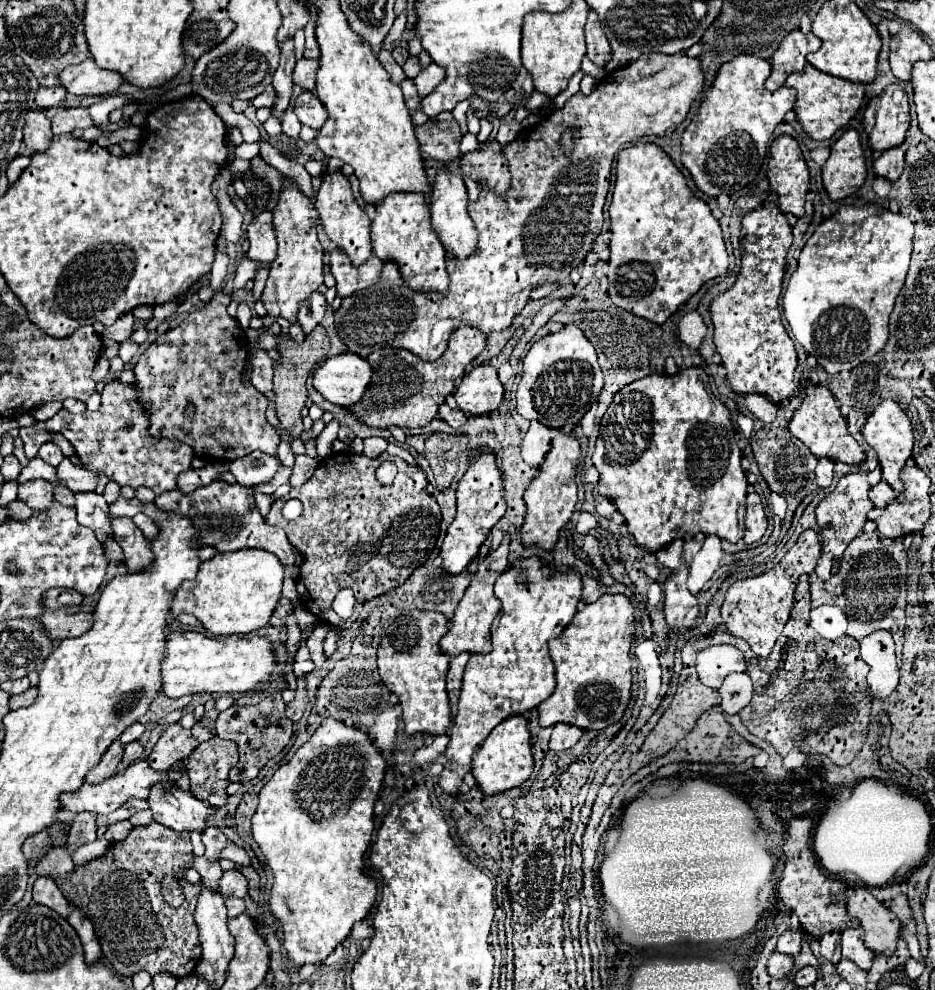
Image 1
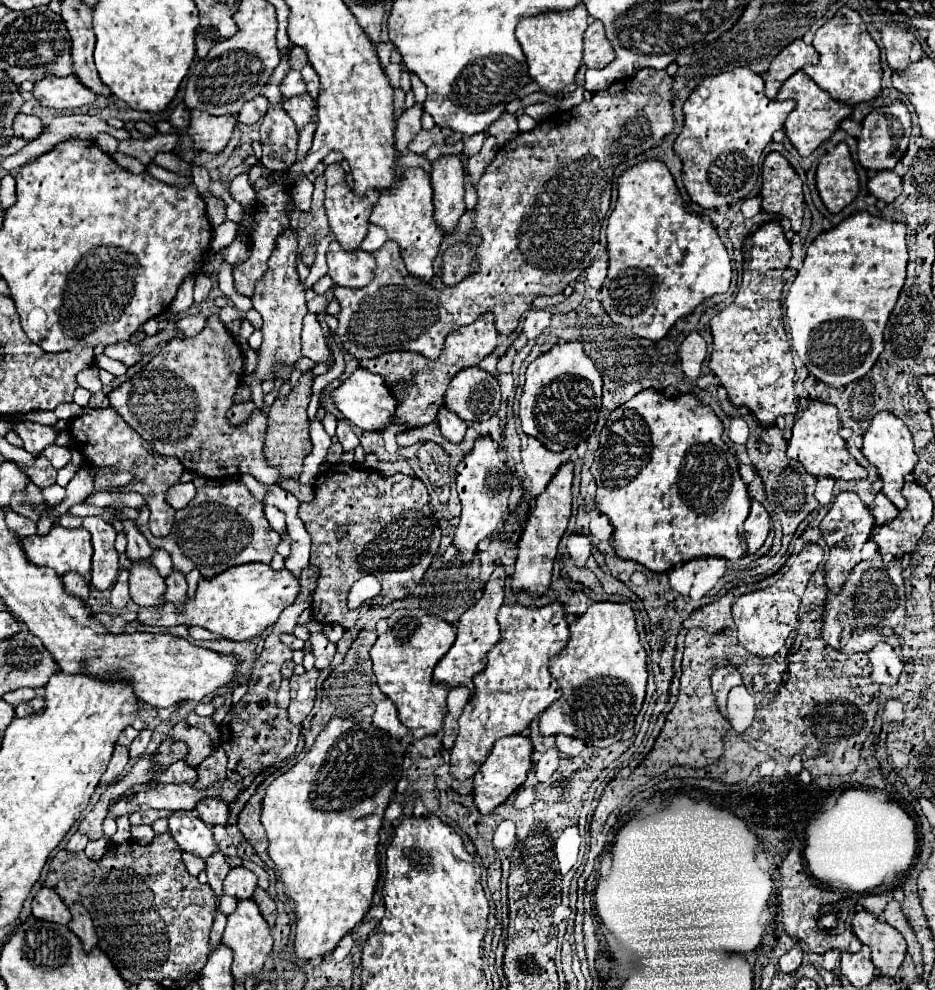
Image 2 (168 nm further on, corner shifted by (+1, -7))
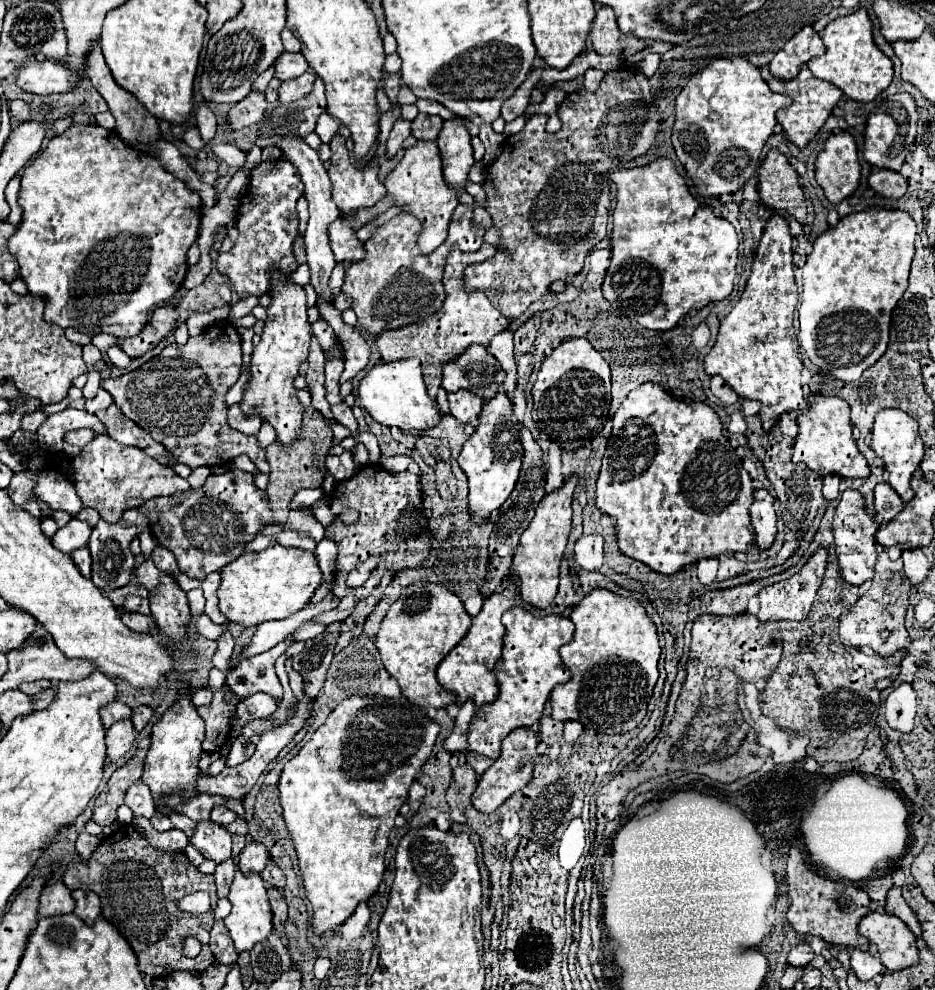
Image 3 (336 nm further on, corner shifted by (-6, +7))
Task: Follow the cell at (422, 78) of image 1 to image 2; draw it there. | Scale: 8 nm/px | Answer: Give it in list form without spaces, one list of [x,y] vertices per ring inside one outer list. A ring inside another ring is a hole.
[[[416,104],[410,110],[406,110],[398,120],[396,120],[396,130],[394,130],[394,146],[398,152],[404,152],[410,144],[410,140],[420,132],[420,116],[422,116],[422,106]]]

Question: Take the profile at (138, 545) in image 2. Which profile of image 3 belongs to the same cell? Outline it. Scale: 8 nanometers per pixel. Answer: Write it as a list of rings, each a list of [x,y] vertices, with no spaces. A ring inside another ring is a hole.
[[[155,546],[153,548],[153,554],[151,554],[151,560],[153,560],[153,564],[159,568],[159,570],[165,570],[165,572],[169,572],[173,578],[177,578],[177,564],[175,564],[175,556],[167,550],[167,548],[163,548],[163,546]]]

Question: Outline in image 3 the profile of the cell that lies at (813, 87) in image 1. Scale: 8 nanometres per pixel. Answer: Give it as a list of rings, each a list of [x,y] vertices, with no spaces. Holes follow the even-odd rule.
[[[807,64],[801,68],[801,72],[791,82],[779,82],[767,70],[763,70],[763,78],[773,92],[783,92],[783,94],[789,94],[793,98],[793,104],[789,108],[781,108],[777,112],[777,122],[783,126],[789,140],[799,148],[805,148],[815,138],[815,134],[821,130],[821,126],[831,116],[837,102],[843,98],[843,92],[839,92],[839,88],[835,88],[831,82],[823,82],[823,80],[815,78],[813,72],[809,72]]]

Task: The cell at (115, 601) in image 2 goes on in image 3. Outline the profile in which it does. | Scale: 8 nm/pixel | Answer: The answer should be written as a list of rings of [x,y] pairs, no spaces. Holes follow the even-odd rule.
[[[143,560],[143,564],[139,564],[133,572],[133,582],[147,588],[149,592],[153,592],[159,584],[159,570],[155,568],[155,564],[151,560]]]

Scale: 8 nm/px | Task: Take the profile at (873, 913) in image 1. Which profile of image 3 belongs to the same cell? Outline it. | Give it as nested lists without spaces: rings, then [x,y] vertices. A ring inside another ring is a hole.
[[[869,912],[859,922],[859,934],[879,948],[881,962],[889,972],[903,970],[919,962],[915,934],[897,916],[887,912]]]

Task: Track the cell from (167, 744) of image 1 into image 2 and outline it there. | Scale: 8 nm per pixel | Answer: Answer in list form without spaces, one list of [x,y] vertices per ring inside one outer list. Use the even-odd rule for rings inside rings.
[[[182,720],[174,726],[172,740],[182,740],[182,742],[188,744],[190,752],[186,756],[186,764],[192,766],[192,768],[196,768],[214,750],[210,736],[204,730],[190,726],[186,720]]]

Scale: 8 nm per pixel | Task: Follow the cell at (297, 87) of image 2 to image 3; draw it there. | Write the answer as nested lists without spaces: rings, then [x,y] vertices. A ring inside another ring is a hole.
[[[283,52],[275,64],[275,78],[285,82],[285,80],[293,80],[295,76],[305,74],[307,70],[309,70],[309,64],[301,52],[297,54]]]

